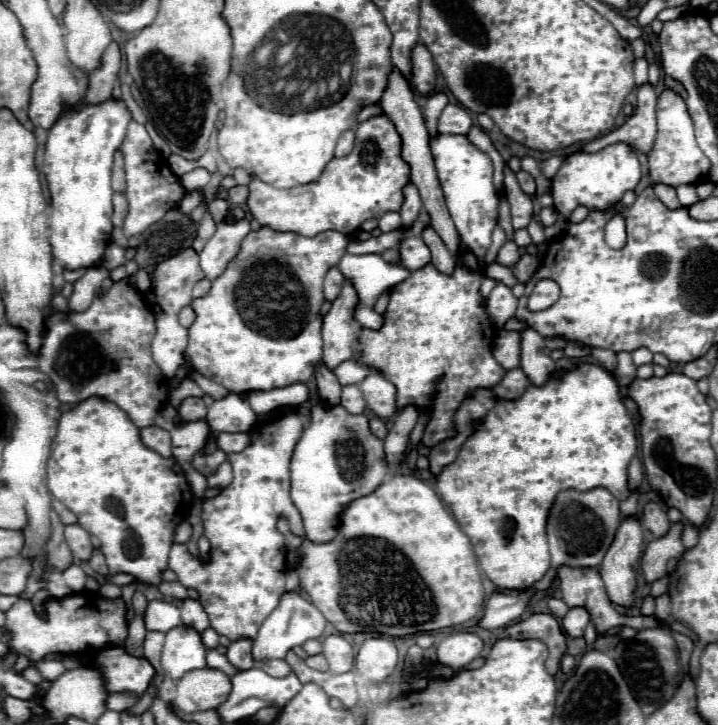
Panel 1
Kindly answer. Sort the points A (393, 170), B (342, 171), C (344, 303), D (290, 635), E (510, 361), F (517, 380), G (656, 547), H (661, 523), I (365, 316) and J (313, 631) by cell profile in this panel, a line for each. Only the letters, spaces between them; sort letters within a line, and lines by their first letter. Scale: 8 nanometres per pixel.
A B
C
D J
E
F
G
H
I

